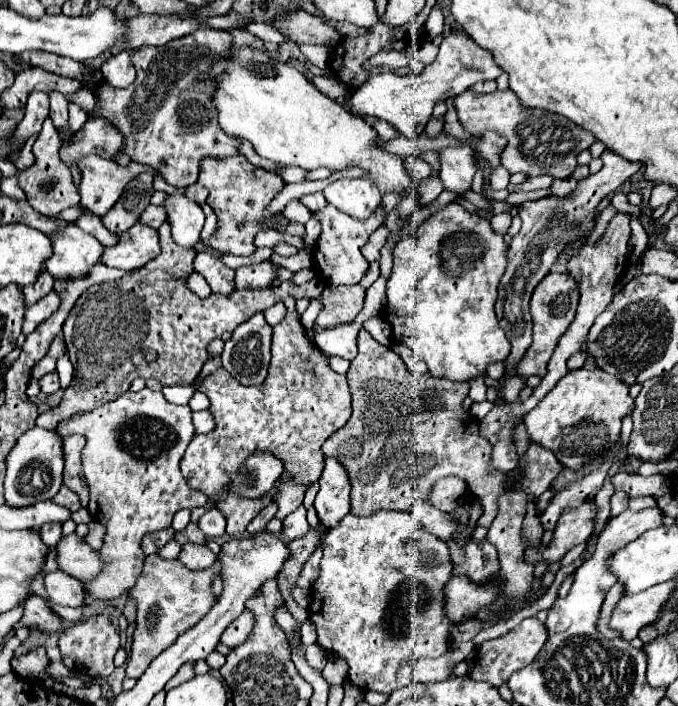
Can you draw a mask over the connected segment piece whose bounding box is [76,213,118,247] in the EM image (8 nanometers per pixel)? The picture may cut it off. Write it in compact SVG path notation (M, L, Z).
M82 213L78 219L76 219L76 225L82 229L82 231L88 231L92 237L96 237L104 247L112 247L116 241L118 241L118 235L110 233L98 215L92 215L92 213Z

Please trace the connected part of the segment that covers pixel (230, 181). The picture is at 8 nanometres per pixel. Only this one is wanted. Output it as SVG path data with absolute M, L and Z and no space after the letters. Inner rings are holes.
M232 155L228 159L212 159L212 157L202 159L198 181L210 191L206 203L214 209L216 219L218 219L218 229L206 241L206 245L210 245L220 255L226 255L226 253L252 255L256 249L252 241L260 229L270 229L276 223L288 223L282 215L276 215L276 217L260 223L266 205L282 191L284 181L270 171L254 167L242 155Z

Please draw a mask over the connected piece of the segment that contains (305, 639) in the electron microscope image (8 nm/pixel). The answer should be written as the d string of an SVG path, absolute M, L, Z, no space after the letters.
M306 619L306 621L302 623L300 635L302 635L302 643L304 643L304 645L316 643L316 627L314 627L314 623L312 623L310 619Z

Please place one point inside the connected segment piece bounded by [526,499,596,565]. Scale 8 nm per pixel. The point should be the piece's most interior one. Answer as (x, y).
(575, 526)

